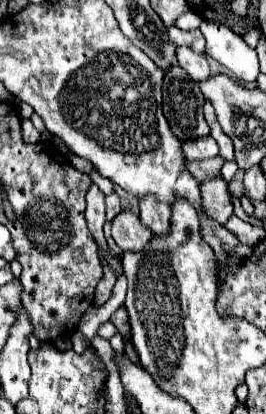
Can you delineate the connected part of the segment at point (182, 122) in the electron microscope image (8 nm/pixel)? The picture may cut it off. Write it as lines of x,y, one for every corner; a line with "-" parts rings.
173,65
163,79
163,113
181,143
209,135
209,125
203,119
203,103
205,97
199,85
187,79
181,67

